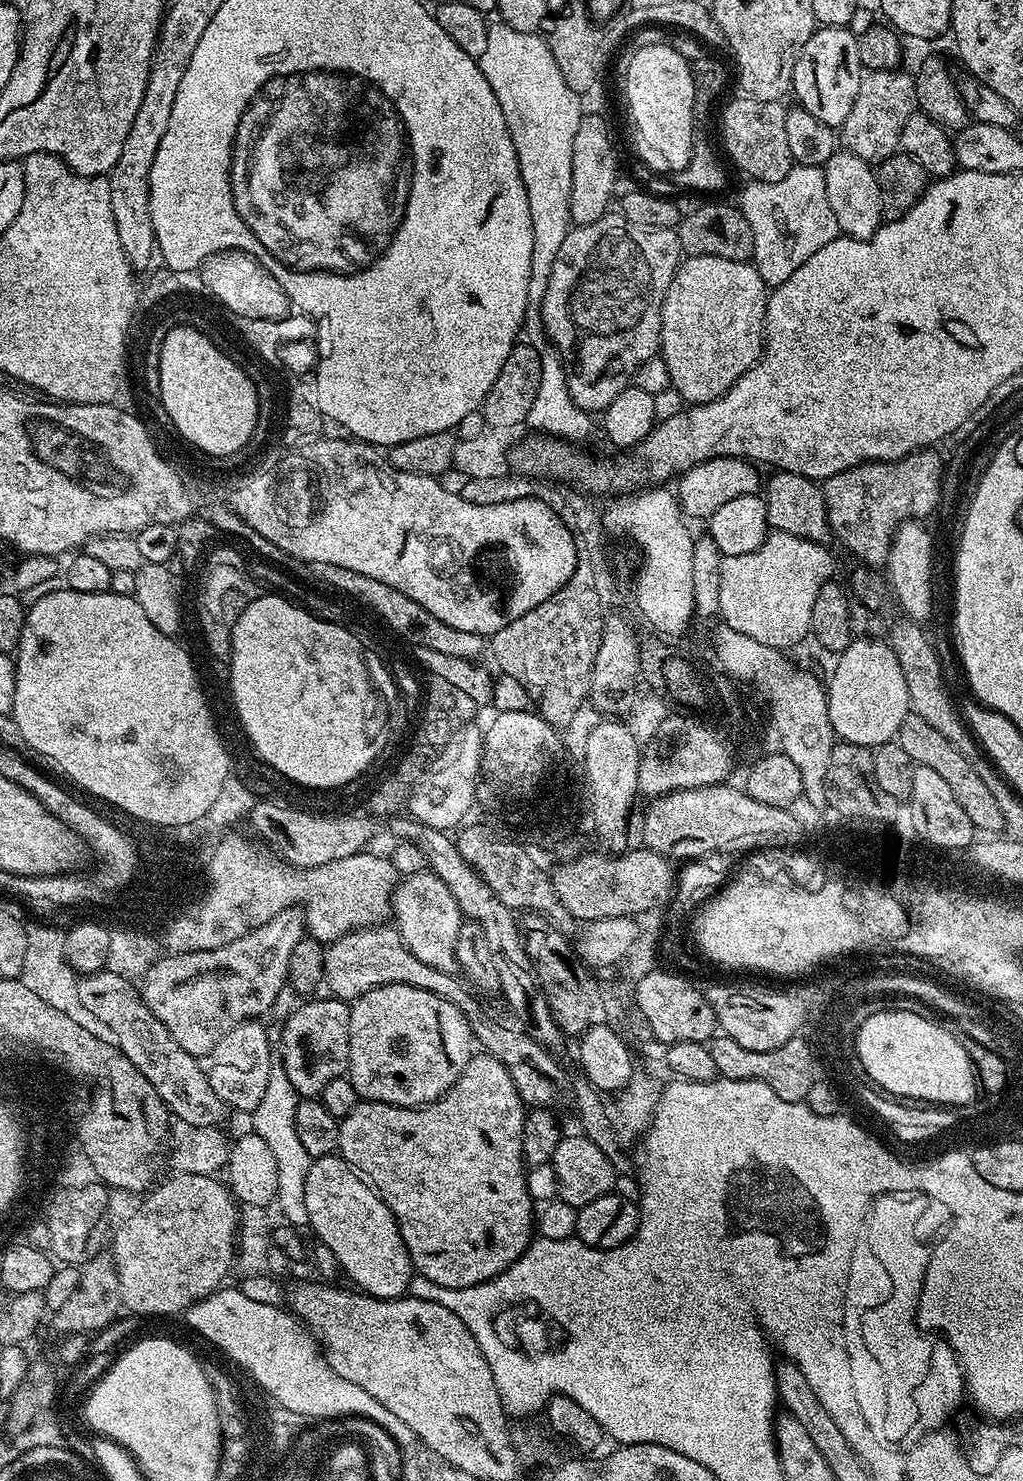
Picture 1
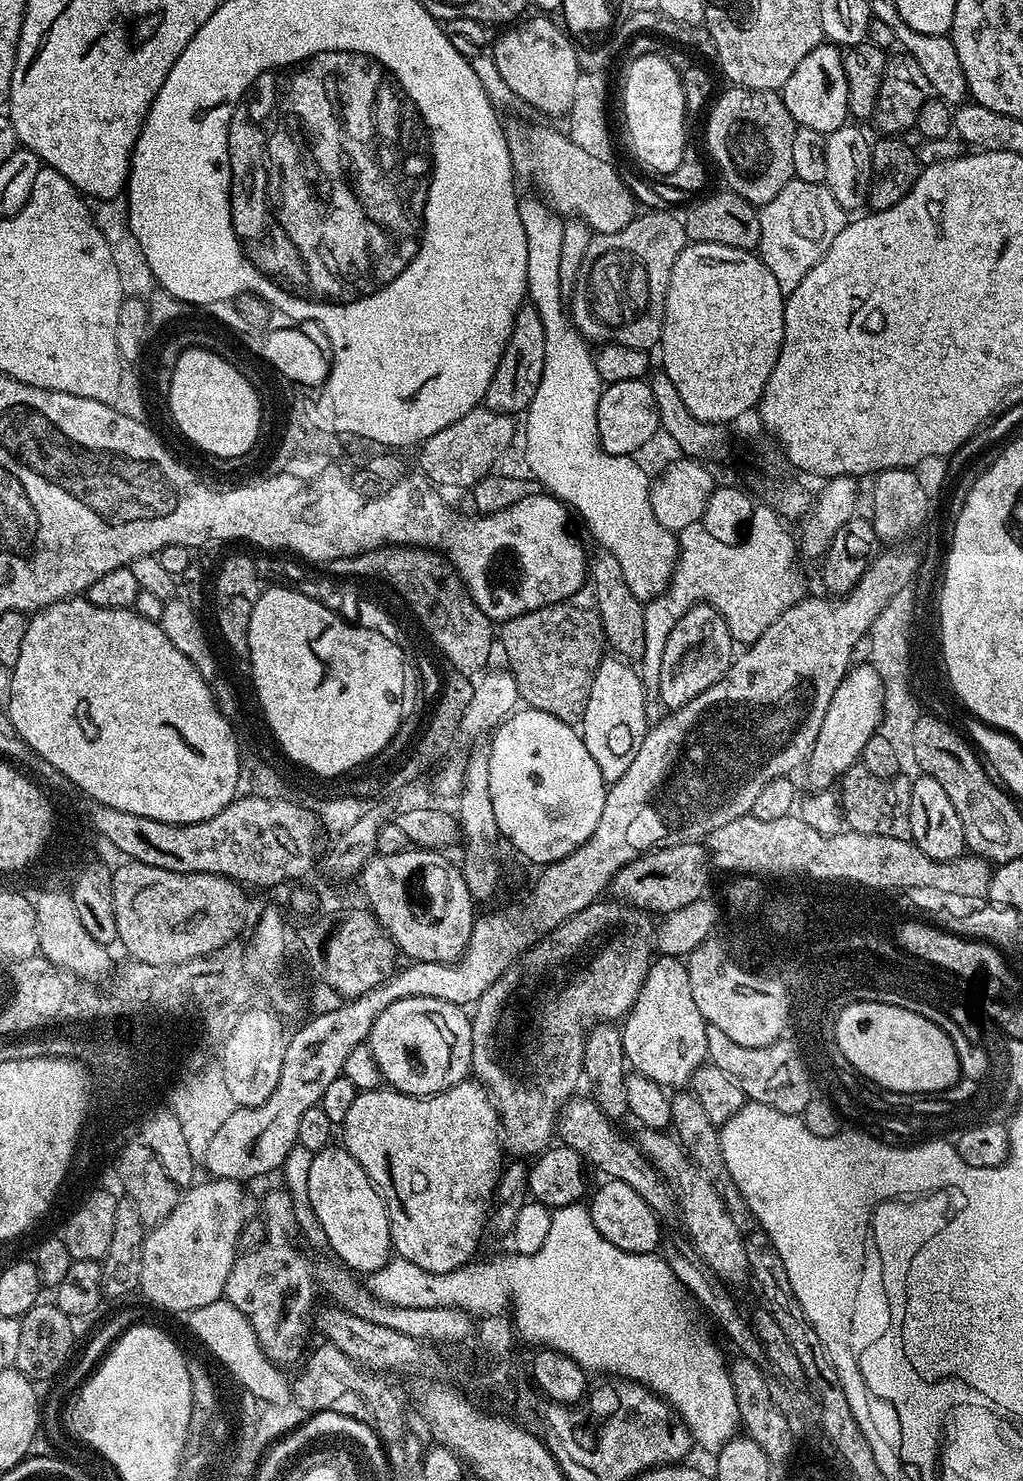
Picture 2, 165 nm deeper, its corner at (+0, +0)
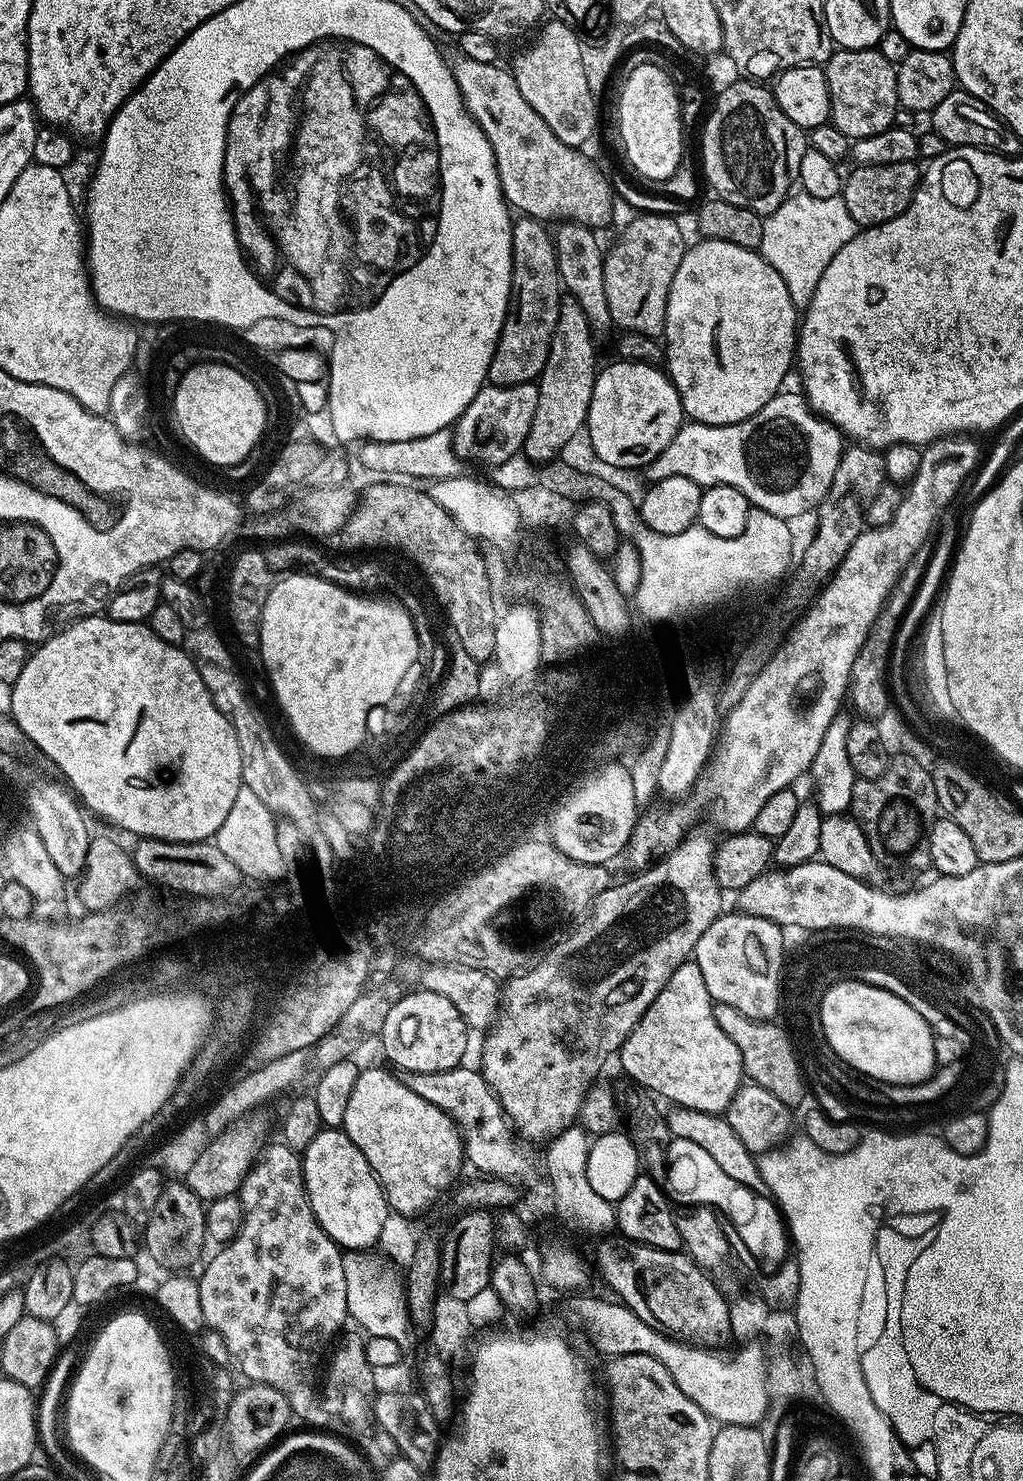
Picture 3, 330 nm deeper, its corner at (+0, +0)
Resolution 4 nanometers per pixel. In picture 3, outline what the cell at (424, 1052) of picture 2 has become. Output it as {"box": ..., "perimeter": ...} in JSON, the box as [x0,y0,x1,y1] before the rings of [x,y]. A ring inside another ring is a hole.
{"box":[378,990,470,1072],"perimeter":[[[412,990],[408,992],[406,996],[401,998],[401,1000],[394,1005],[390,1010],[389,1014],[386,1015],[386,1022],[383,1030],[378,1035],[378,1040],[384,1043],[384,1052],[397,1064],[395,1067],[397,1069],[403,1070],[405,1072],[437,1072],[438,1070],[450,1070],[451,1068],[461,1067],[462,1061],[460,1060],[464,1056],[464,1051],[468,1048],[468,1036],[470,1036],[470,1029],[465,1024],[462,1014],[454,1008],[450,1002],[450,998],[444,998],[442,994],[427,992],[423,990]]]}

